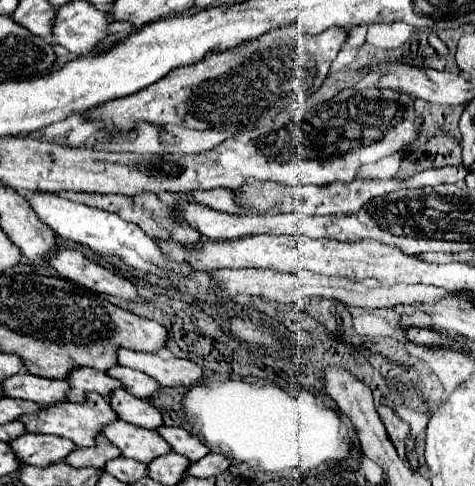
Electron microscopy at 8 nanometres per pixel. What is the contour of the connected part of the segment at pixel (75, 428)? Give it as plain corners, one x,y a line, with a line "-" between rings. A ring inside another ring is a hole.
86,394
86,400
82,404
72,404
72,402
58,402
52,406
42,406
38,412
24,414
18,418
26,432
36,432
36,434
54,434
72,440
76,446
94,446
94,438
100,434
100,428
108,422
116,420
116,412
108,406
108,400
100,394

